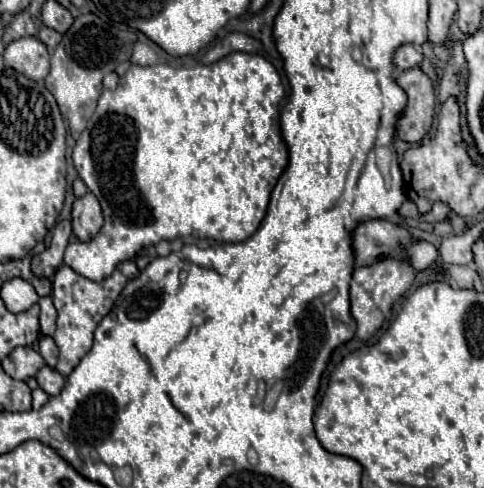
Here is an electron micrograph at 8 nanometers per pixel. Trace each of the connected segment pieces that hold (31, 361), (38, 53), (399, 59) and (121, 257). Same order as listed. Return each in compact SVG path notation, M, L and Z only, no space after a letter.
M15 347L3 361L5 373L13 379L29 379L35 377L41 367L45 367L45 359L31 347Z
M21 37L5 47L3 59L7 67L13 67L25 77L39 81L45 79L45 75L49 73L51 55L45 43L41 43L37 37Z
M401 45L401 47L395 51L395 55L393 55L393 63L395 63L395 67L397 67L399 71L405 71L405 69L409 69L409 67L419 65L421 59L423 59L421 51L417 51L413 45Z
M235 51L235 53L231 53L229 57L225 57L225 59L221 59L221 61L215 61L215 63L211 63L211 65L203 65L201 63L196 63L191 66L187 66L185 61L180 57L174 58L171 57L172 60L170 63L166 61L159 61L157 65L153 65L153 67L141 67L141 65L131 65L129 67L129 71L119 79L121 83L119 83L119 87L115 89L115 91L109 91L109 89L103 89L101 91L101 97L99 97L99 103L97 103L97 109L95 109L95 113L93 113L93 117L89 119L89 123L87 123L87 127L85 127L85 131L81 133L81 137L77 139L77 145L75 145L75 149L73 149L73 165L75 165L75 169L77 169L77 173L79 173L79 177L85 181L85 185L87 185L87 189L99 199L99 203L101 203L101 209L103 209L103 219L105 219L105 223L103 223L103 227L101 227L101 231L91 239L91 241L87 241L87 243L81 243L81 241L75 241L75 243L71 243L71 245L67 245L67 251L65 251L65 265L67 267L71 267L75 273L79 273L79 275L83 275L83 277L89 277L91 281L103 281L103 279L107 279L113 271L115 271L115 267L119 265L119 263L123 263L123 261L127 261L127 259L131 259L131 257L135 257L135 253L139 251L139 249L145 249L145 247L149 247L149 245L157 245L159 241L163 241L163 239L167 239L167 241L171 241L171 239L183 239L183 237L189 237L189 235L193 235L193 237L211 237L211 239L215 239L215 241L229 241L229 243L237 243L237 241L245 241L247 237L251 237L253 235L253 231L257 231L257 227L259 227L259 223L261 223L261 219L265 217L265 211L267 211L267 205L269 205L269 191L275 187L275 183L277 183L277 179L279 179L279 175L281 175L281 171L285 169L285 163L287 163L287 147L285 147L285 143L283 143L283 137L281 137L281 129L279 129L279 115L281 115L281 101L283 101L283 85L281 85L281 77L279 77L279 73L277 73L277 69L267 61L267 59L263 59L261 55L255 55L255 53L241 53L241 51Z

